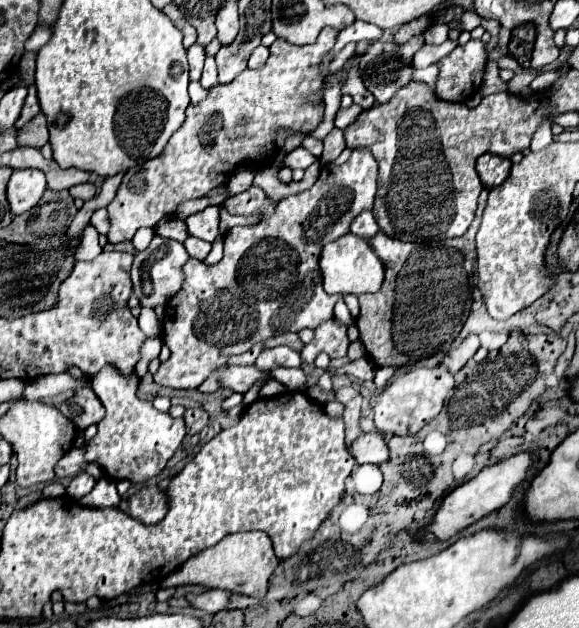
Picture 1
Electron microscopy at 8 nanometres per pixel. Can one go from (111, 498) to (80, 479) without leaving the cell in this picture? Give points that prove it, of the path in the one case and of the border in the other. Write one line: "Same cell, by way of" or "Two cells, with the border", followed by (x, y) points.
Two cells, with the border (79, 501), (81, 498), (83, 498), (83, 496), (86, 496), (87, 494), (91, 493), (91, 490), (93, 490), (93, 488), (95, 487), (96, 481)

